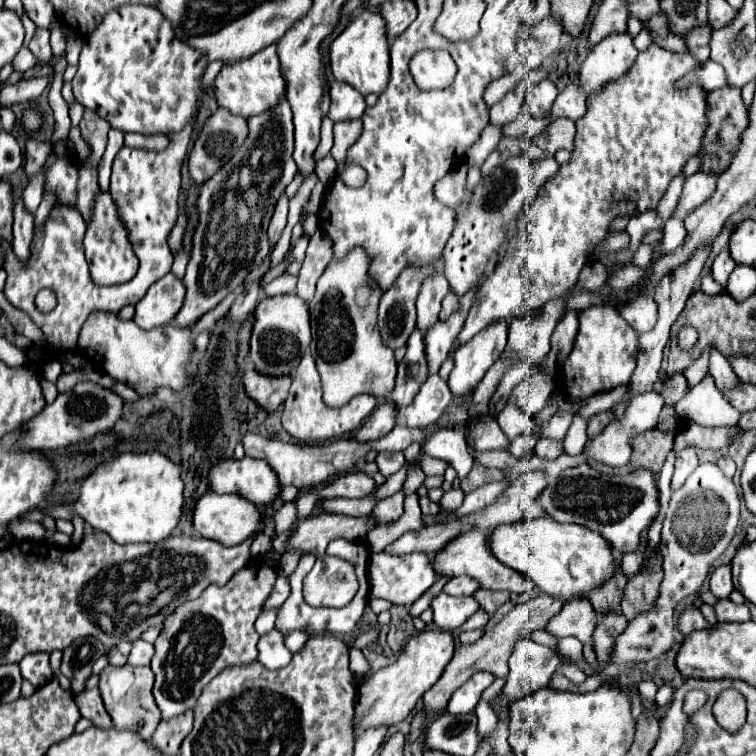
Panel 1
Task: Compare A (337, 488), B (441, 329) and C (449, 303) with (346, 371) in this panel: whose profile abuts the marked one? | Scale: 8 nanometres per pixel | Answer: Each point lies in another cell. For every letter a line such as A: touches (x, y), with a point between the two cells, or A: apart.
A: apart
B: apart
C: apart

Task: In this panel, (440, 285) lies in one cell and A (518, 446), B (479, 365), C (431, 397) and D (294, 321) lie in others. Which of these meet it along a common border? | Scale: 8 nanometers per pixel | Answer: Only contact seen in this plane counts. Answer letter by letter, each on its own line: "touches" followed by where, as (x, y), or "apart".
A: apart
B: apart
C: apart
D: apart

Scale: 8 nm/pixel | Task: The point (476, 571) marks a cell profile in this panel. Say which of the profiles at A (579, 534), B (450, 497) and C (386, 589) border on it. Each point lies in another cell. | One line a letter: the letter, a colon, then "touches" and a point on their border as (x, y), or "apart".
A: touches (509, 565)
B: apart
C: touches (433, 566)

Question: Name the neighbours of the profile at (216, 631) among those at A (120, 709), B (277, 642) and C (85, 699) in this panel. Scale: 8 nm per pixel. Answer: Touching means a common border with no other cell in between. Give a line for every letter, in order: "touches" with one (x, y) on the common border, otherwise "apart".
A: touches (153, 693)
B: touches (257, 647)
C: apart

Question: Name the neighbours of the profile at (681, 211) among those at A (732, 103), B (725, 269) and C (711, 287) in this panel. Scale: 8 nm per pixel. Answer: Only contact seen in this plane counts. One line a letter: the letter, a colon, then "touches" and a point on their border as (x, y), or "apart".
A: touches (709, 172)
B: apart
C: apart

